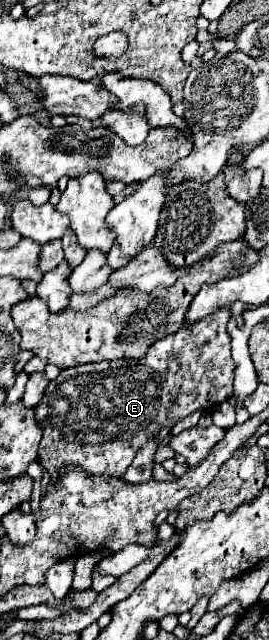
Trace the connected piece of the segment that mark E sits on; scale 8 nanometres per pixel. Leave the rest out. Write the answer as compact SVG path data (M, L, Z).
M218 310L216 314L194 322L192 328L180 328L178 332L156 340L150 352L146 352L146 356L142 356L140 360L92 362L62 370L60 376L46 386L40 404L34 408L34 418L44 432L38 462L50 474L52 484L60 478L66 466L78 466L86 474L120 478L122 472L126 472L126 468L130 466L130 460L136 456L138 448L142 448L142 444L154 438L162 428L174 428L176 422L196 410L206 412L210 408L210 394L212 412L218 404L228 400L232 394L236 368L230 354L230 336L226 332L228 320L230 312Z

